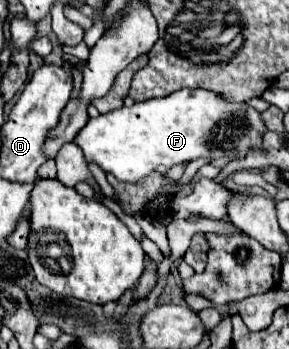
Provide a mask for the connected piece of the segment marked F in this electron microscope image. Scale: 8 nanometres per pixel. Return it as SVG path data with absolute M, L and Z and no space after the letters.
M179 89L167 97L137 101L133 107L91 117L75 141L87 161L95 161L103 171L113 173L123 183L139 183L159 165L173 167L201 157L233 157L241 161L249 151L265 153L265 133L267 127L261 113L249 103L229 101L221 93L207 89Z

